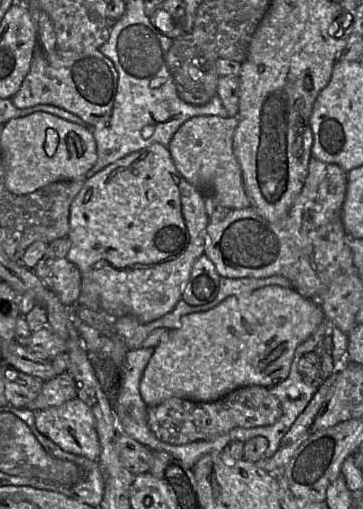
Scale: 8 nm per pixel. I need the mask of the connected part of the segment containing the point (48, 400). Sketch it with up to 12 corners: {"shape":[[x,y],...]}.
{"shape":[[63,373],[44,382],[25,409],[39,411],[77,398]]}

